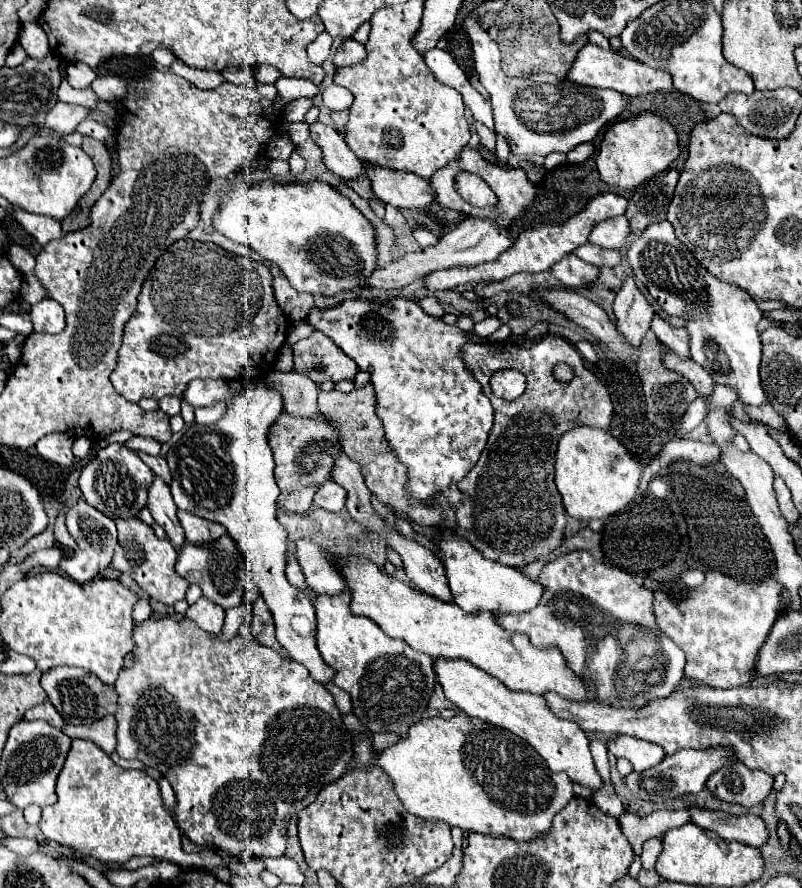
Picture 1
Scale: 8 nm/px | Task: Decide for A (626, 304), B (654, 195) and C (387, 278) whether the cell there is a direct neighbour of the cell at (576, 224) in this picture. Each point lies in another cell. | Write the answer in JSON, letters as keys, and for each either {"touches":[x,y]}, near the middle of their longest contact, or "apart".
{"A":"apart","B":{"touches":[627,205]},"C":{"touches":[470,266]}}

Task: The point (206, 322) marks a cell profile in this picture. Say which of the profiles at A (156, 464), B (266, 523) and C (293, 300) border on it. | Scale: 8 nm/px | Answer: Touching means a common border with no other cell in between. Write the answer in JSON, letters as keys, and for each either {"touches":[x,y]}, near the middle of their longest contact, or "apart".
{"A":"apart","B":{"touches":[256,381]},"C":{"touches":[277,302]}}

